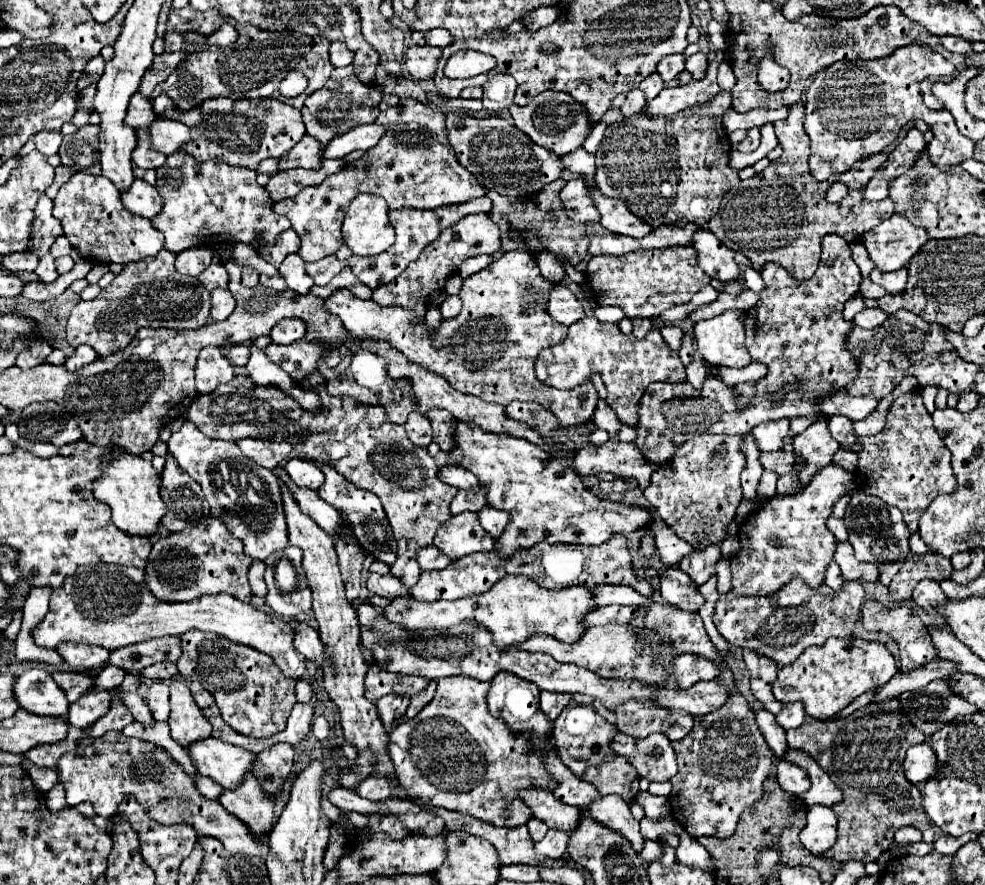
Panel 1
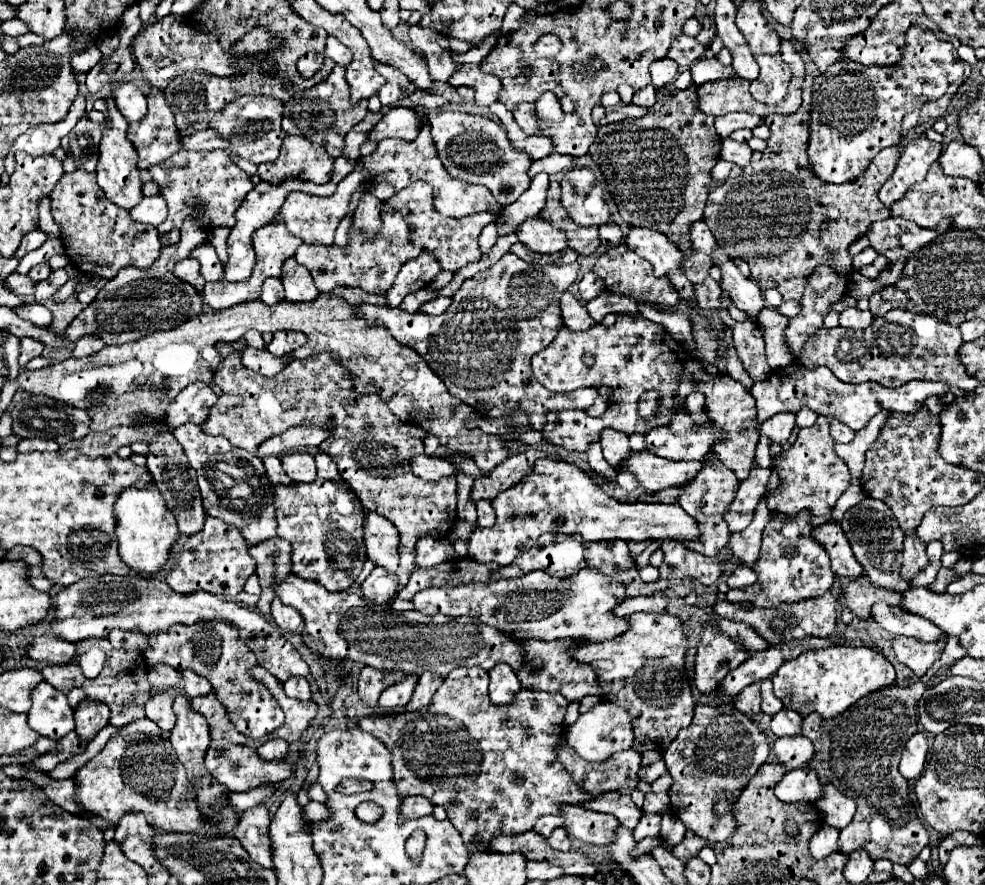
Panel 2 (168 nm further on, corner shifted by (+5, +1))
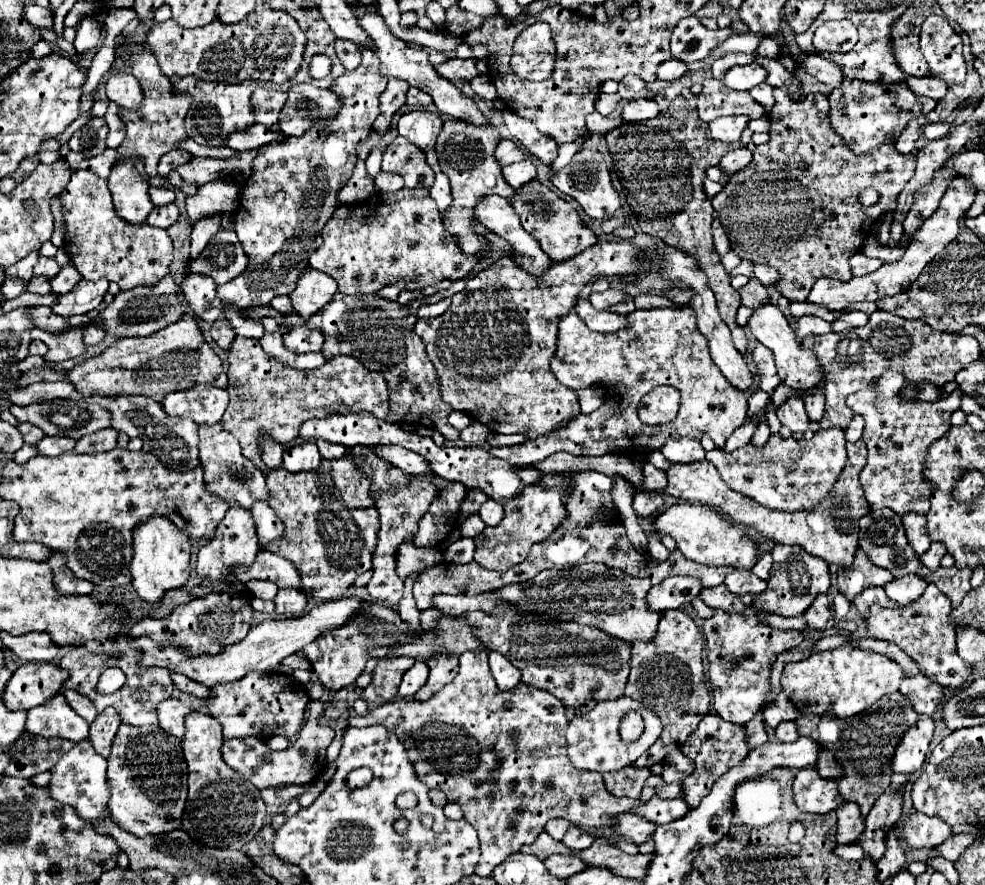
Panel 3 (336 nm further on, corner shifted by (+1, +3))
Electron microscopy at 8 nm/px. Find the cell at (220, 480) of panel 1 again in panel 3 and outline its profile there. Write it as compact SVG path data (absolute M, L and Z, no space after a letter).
M218 425L212 427L200 427L200 463L204 467L204 479L208 481L208 491L214 495L220 495L222 499L228 499L230 507L240 505L250 509L254 501L268 501L268 487L264 473L256 469L256 465L244 457L236 457L232 461L232 435L224 429L218 429Z

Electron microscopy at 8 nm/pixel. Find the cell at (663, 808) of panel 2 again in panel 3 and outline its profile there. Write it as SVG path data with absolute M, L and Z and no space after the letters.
M664 783L658 797L662 799L676 799L676 797L684 797L684 791L682 791L682 783Z

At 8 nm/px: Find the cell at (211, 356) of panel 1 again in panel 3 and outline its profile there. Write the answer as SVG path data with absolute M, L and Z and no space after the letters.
M196 385L188 391L166 395L162 407L168 415L190 417L198 425L216 425L228 407L228 401L230 397L226 389L218 389L214 385Z

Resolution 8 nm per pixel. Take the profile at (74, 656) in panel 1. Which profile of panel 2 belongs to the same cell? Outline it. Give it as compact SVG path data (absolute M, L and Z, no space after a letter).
M42 635L30 643L28 655L46 663L68 663L76 655L76 645L52 635Z

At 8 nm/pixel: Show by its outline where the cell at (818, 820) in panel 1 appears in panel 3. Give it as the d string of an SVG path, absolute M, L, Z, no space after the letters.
M838 845L834 849L834 855L848 859L848 861L860 861L864 859L864 849L860 845Z

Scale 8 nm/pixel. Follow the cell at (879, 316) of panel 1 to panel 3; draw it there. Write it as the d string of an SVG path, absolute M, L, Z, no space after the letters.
M848 311L842 313L836 321L832 321L832 331L840 333L844 329L854 329L854 327L862 327L868 323L868 315L862 311Z

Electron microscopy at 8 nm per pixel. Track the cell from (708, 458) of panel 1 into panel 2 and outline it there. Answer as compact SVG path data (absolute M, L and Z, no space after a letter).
M708 453L702 459L702 469L700 473L696 473L696 477L692 481L688 481L688 485L678 485L672 489L662 489L660 493L644 493L640 495L640 501L658 501L658 503L676 503L680 505L688 515L692 515L698 523L700 529L700 537L696 541L688 541L688 549L696 551L696 553L704 553L704 557L716 557L718 551L722 547L726 547L728 539L730 539L730 529L728 523L724 521L724 513L728 511L728 505L734 501L736 489L738 489L738 479L732 471L728 471L728 467L716 459L716 453Z

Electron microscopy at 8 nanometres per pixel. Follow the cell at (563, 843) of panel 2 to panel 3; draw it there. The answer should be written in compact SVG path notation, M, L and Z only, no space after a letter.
M570 827L566 837L562 839L562 843L568 847L568 849L574 849L574 851L582 851L582 849L588 849L592 843L594 843L594 835L590 835L588 831L580 829L580 827Z

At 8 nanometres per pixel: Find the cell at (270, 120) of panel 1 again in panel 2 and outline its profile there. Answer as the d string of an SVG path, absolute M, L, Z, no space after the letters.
M260 95L258 101L248 97L244 101L244 105L242 105L242 99L236 99L214 115L214 119L210 121L210 129L216 129L220 133L220 137L224 137L224 141L228 141L228 153L234 153L242 159L248 159L248 161L260 165L266 161L274 161L278 157L278 151L286 137L286 133L282 131L282 125L280 125L282 109L284 109L282 101L274 99L274 97Z

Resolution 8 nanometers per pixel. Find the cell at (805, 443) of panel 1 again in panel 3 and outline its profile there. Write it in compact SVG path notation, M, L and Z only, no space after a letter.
M834 427L820 429L812 439L782 439L780 435L770 435L764 447L748 443L732 453L712 449L706 453L706 459L720 471L730 489L756 503L780 511L810 511L828 495L836 477L844 469L848 459L844 445L844 431Z

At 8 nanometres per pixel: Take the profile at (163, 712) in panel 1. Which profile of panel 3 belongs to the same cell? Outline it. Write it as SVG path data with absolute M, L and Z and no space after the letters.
M166 699L158 705L158 719L160 719L160 727L178 737L184 739L186 727L184 727L184 719L192 709L188 705L184 705L180 699Z

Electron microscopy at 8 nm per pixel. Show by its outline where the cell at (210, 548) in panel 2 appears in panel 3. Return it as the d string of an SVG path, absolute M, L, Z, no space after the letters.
M232 507L228 509L224 521L216 529L216 537L200 549L198 553L198 577L206 579L226 579L230 575L232 565L244 565L250 567L256 559L256 553L260 551L258 539L256 539L256 523L252 523L252 513L244 507Z

